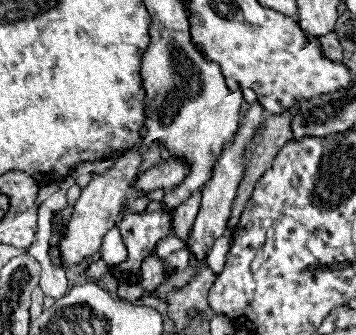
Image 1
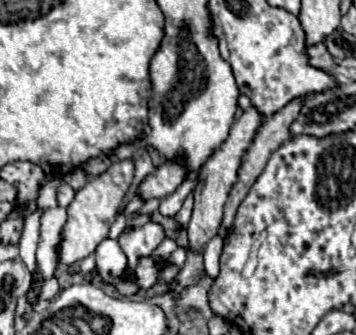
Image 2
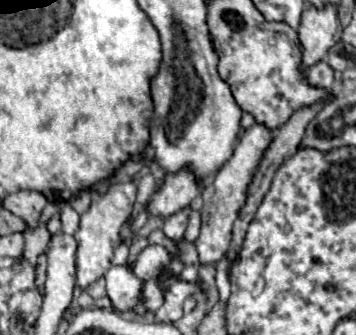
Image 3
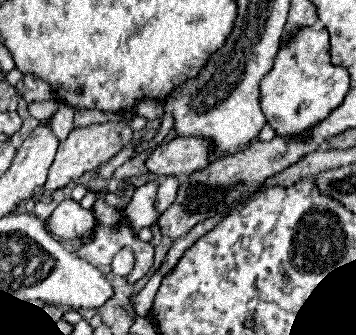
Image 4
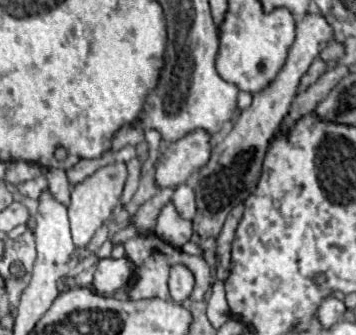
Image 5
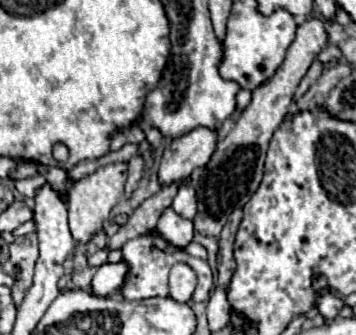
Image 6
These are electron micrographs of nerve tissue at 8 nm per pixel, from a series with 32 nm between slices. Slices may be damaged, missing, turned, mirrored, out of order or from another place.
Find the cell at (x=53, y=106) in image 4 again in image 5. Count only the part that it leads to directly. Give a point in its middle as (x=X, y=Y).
(x=35, y=188)

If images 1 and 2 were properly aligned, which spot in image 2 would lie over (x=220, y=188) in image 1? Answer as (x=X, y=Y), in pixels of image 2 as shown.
(x=211, y=191)

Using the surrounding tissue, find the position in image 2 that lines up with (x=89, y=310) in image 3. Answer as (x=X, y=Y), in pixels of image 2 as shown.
(x=76, y=284)

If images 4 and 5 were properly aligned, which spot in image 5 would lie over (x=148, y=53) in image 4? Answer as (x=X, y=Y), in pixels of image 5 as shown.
(x=102, y=88)

